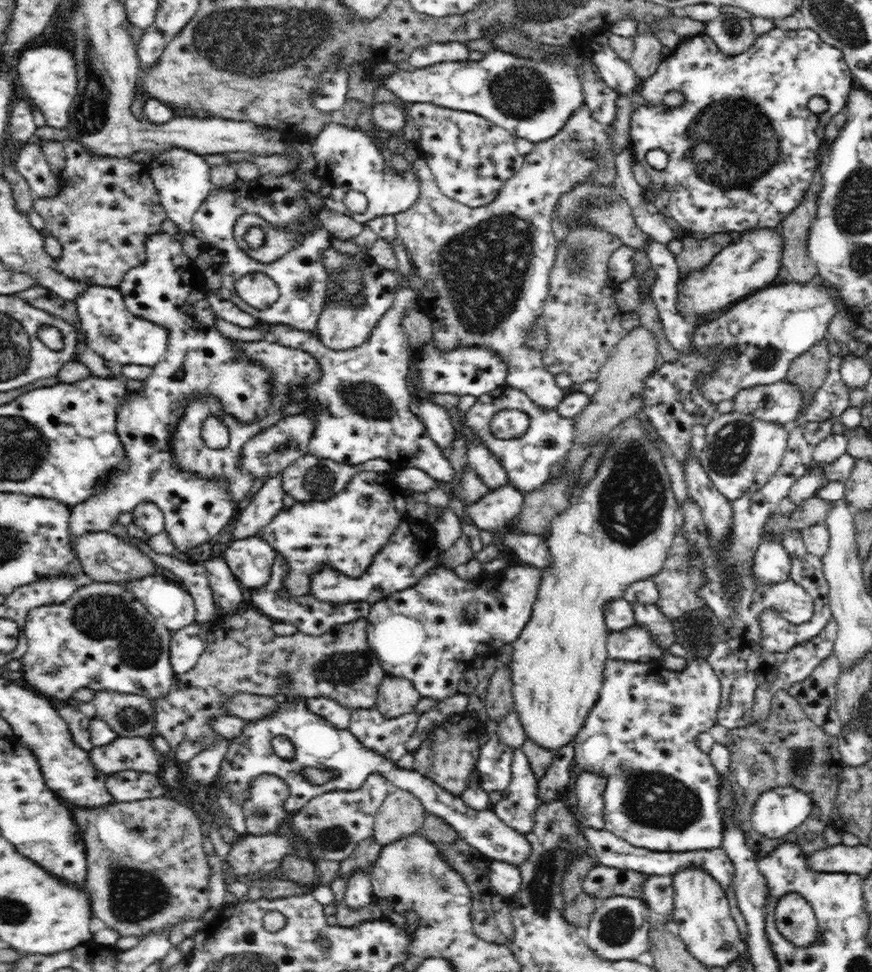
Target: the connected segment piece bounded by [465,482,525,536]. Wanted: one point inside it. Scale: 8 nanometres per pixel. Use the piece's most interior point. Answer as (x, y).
(494, 512)

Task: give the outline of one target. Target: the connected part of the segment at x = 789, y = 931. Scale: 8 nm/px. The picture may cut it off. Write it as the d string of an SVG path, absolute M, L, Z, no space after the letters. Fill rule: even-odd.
M790 893L780 898L775 908L775 921L780 934L794 946L803 948L820 938L814 911L800 894Z

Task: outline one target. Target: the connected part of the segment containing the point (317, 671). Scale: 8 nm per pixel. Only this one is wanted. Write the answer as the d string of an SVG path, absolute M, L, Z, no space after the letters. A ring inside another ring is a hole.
M246 606L229 614L218 612L215 619L209 623L206 646L204 646L204 652L198 656L194 668L179 674L170 692L154 702L155 730L158 730L158 735L168 741L172 752L184 738L201 740L204 749L210 748L216 740L222 740L222 735L214 730L214 718L230 714L226 710L226 702L235 693L250 693L264 697L301 696L304 700L310 696L330 697L333 701L353 710L371 709L375 706L378 687L386 674L378 662L376 653L368 645L367 619L340 624L320 636L310 636L298 630L290 636L277 635L272 631L273 621L256 608ZM281 673L287 673L287 678L291 680L285 690L279 690Z

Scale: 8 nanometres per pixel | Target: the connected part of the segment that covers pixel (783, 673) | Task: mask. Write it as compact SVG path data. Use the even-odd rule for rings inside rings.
M830 620L818 636L806 639L804 642L800 642L800 644L796 644L796 646L792 646L792 648L784 652L764 653L758 673L756 674L759 686L755 690L754 708L752 709L752 716L748 725L760 723L761 720L764 720L764 718L768 716L771 698L778 691L787 691L794 686L794 683L806 680L806 678L814 672L814 669L820 666L820 663L828 655L833 653L837 630L838 623L834 620Z

